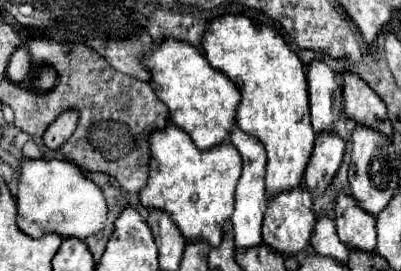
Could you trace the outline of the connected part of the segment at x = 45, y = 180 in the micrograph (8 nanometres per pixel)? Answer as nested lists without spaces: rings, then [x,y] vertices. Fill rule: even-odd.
[[[23,158],[17,192],[17,226],[31,238],[55,232],[61,238],[85,240],[103,230],[107,220],[107,202],[103,190],[71,160]]]

